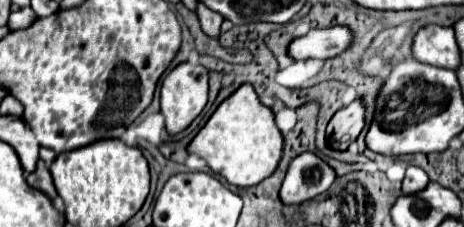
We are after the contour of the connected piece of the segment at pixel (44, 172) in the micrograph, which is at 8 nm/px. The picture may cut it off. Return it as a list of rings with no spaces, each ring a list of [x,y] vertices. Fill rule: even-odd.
[[[42,160],[38,162],[36,172],[28,174],[28,176],[26,176],[26,180],[28,180],[28,184],[32,184],[36,190],[44,192],[44,194],[46,194],[50,200],[56,200],[56,198],[58,198],[58,194],[56,194],[56,190],[54,190],[54,184],[52,184],[50,170],[46,168],[46,164],[44,164]]]

